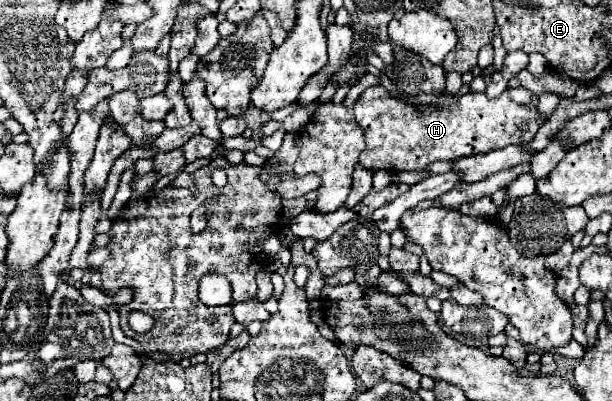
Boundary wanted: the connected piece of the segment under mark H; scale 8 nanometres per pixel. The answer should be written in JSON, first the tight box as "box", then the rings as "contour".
{"box":[355,85,547,173],"contour":[[[383,85],[365,89],[365,93],[355,103],[355,117],[357,117],[359,125],[363,127],[363,133],[367,139],[367,145],[359,155],[359,163],[371,171],[385,169],[391,173],[419,171],[433,161],[453,161],[459,157],[489,153],[493,149],[501,149],[507,145],[523,145],[523,143],[533,141],[539,127],[547,121],[547,117],[543,117],[537,111],[537,107],[513,103],[507,91],[495,99],[487,99],[485,93],[469,92],[467,95],[459,97],[459,101],[455,101],[449,107],[433,107],[433,105],[411,105],[411,103],[393,99],[385,91]]]}

